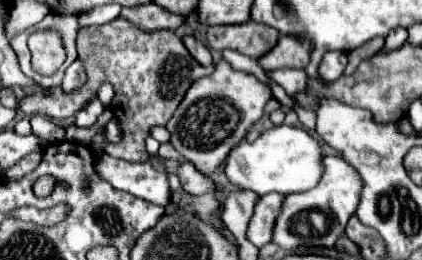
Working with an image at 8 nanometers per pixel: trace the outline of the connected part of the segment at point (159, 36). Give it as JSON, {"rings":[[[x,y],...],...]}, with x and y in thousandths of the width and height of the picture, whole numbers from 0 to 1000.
{"rings":[[[275,69],[246,100],[190,108],[190,131],[180,138],[180,192],[185,231],[199,238],[209,315],[180,346],[180,362],[152,362],[142,331],[109,354],[90,346],[81,362],[66,362],[47,385],[47,423],[62,446],[104,438],[133,458],[164,454],[178,442],[173,419],[192,419],[216,373],[230,369],[237,323],[256,315],[270,331],[265,415],[280,419],[268,431],[294,504],[294,538],[284,554],[251,562],[246,585],[303,623],[351,615],[341,531],[355,515],[355,485],[389,485],[436,377],[450,323],[479,292],[502,285],[507,269],[507,254],[474,254],[408,115],[336,123],[294,69]]]}

